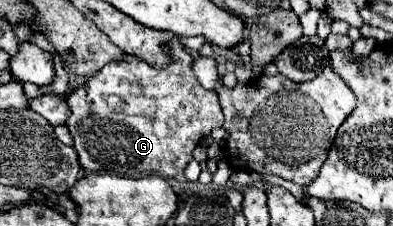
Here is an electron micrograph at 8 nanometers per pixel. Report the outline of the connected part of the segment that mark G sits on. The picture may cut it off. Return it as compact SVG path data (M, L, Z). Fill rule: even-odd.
M175 40L169 42L171 62L167 68L157 70L135 56L123 56L119 62L109 62L93 78L81 84L75 92L69 94L67 102L71 116L67 128L73 136L73 148L79 154L79 164L89 172L109 172L115 176L143 178L143 176L161 176L185 182L185 166L193 160L193 148L211 134L213 128L221 126L223 114L217 94L205 90L193 74L193 56L185 46Z

